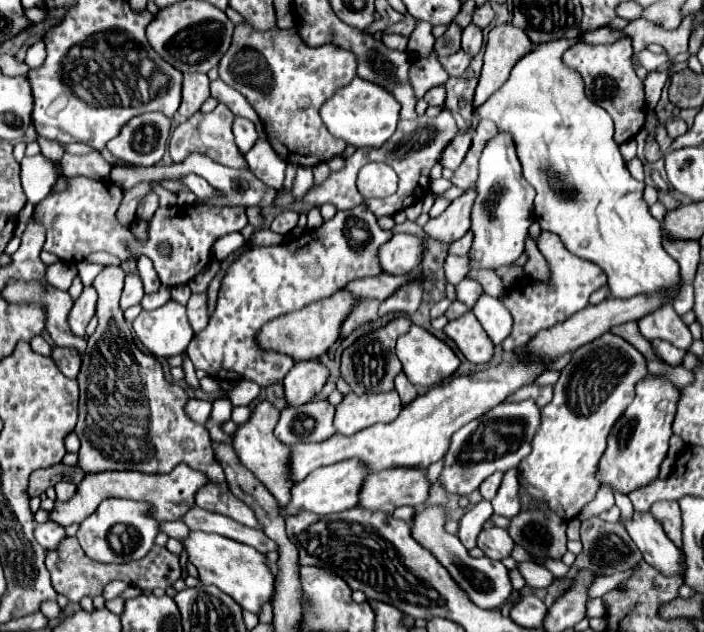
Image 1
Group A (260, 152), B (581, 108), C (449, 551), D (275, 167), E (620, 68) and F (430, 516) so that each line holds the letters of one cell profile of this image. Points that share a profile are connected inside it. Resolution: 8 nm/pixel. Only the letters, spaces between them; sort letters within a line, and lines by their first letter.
A D
B
C F
E

